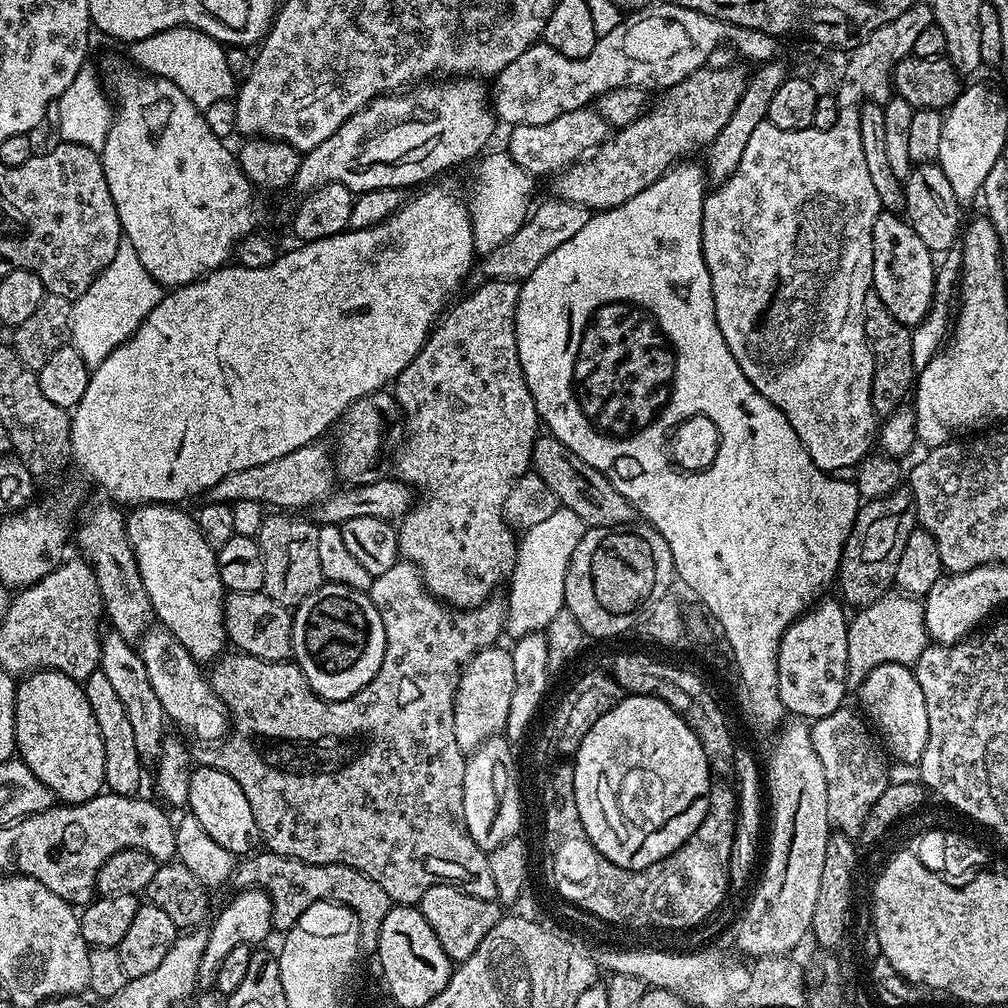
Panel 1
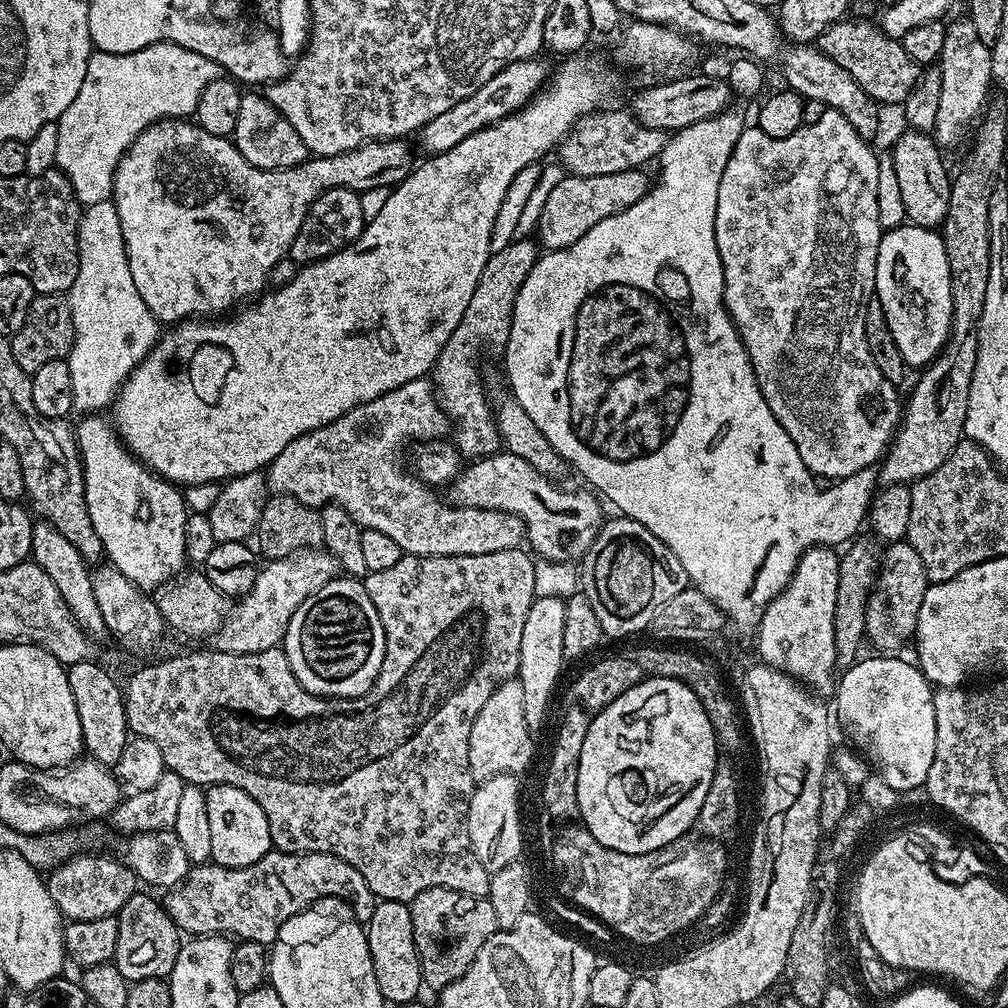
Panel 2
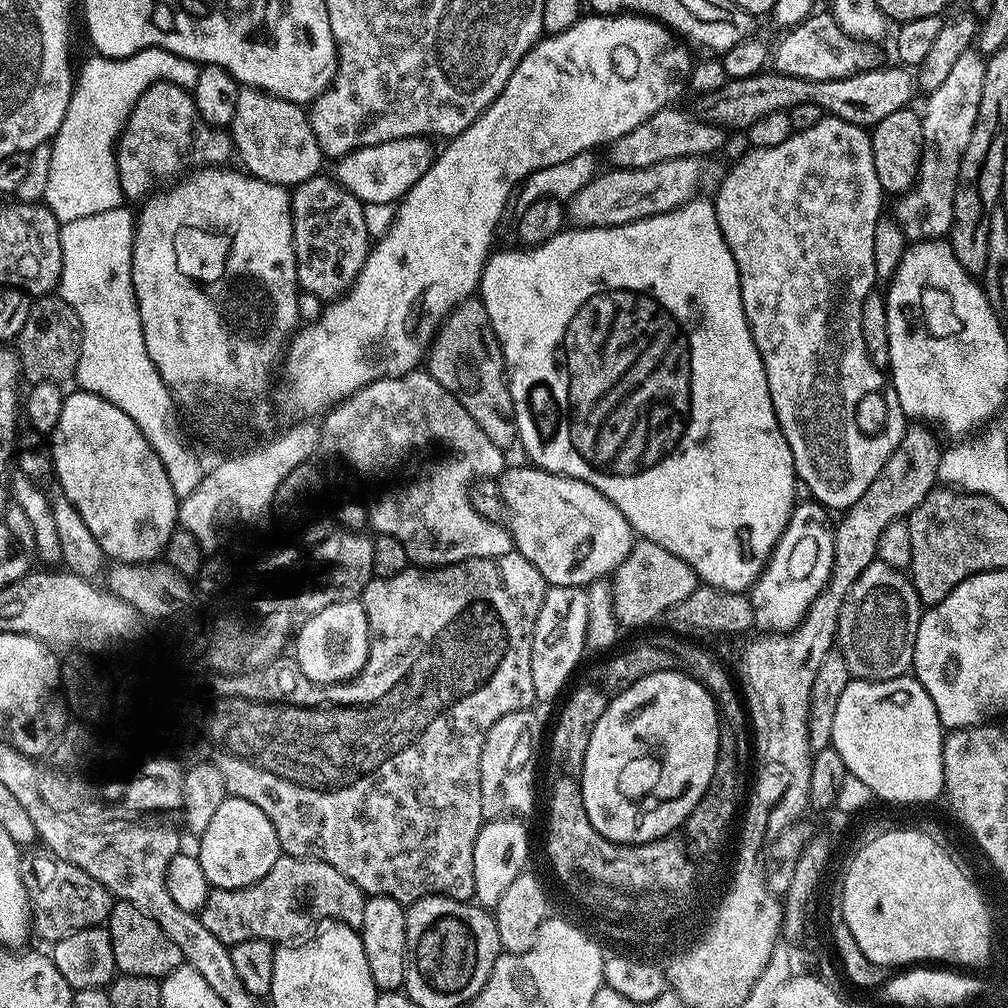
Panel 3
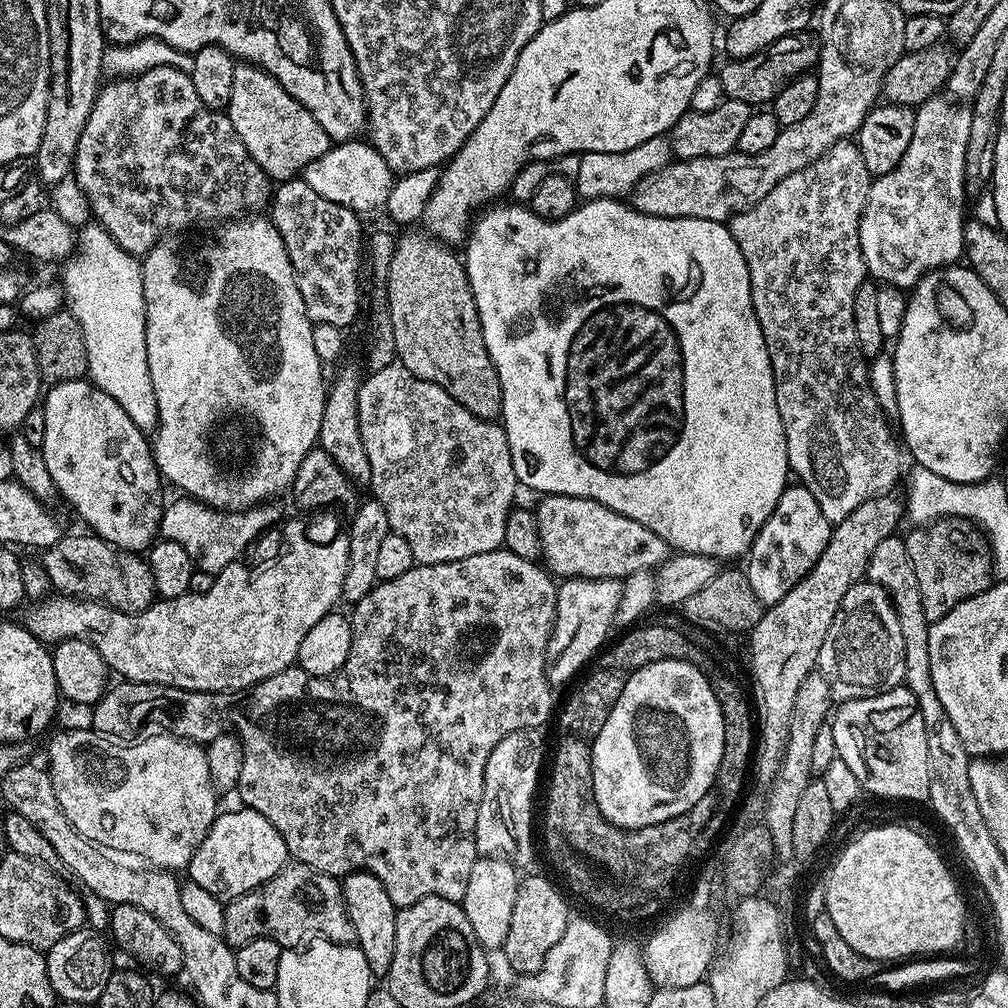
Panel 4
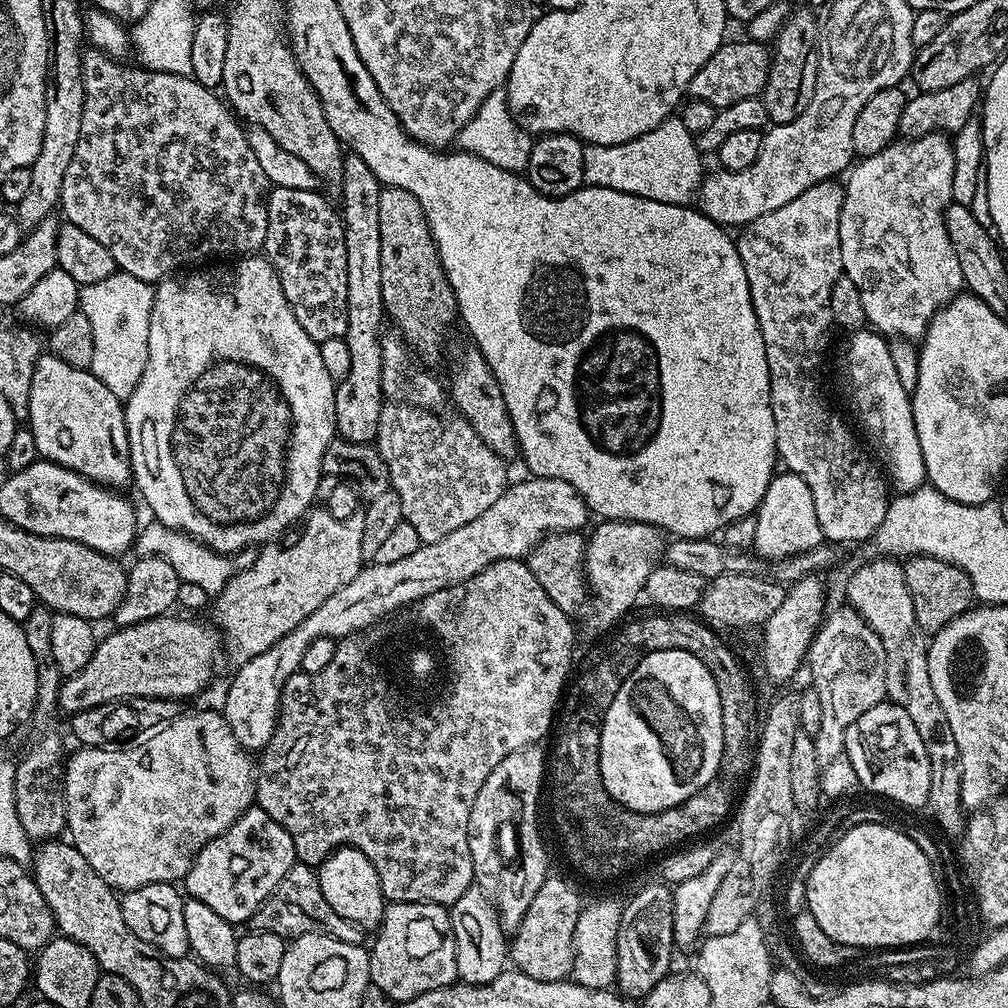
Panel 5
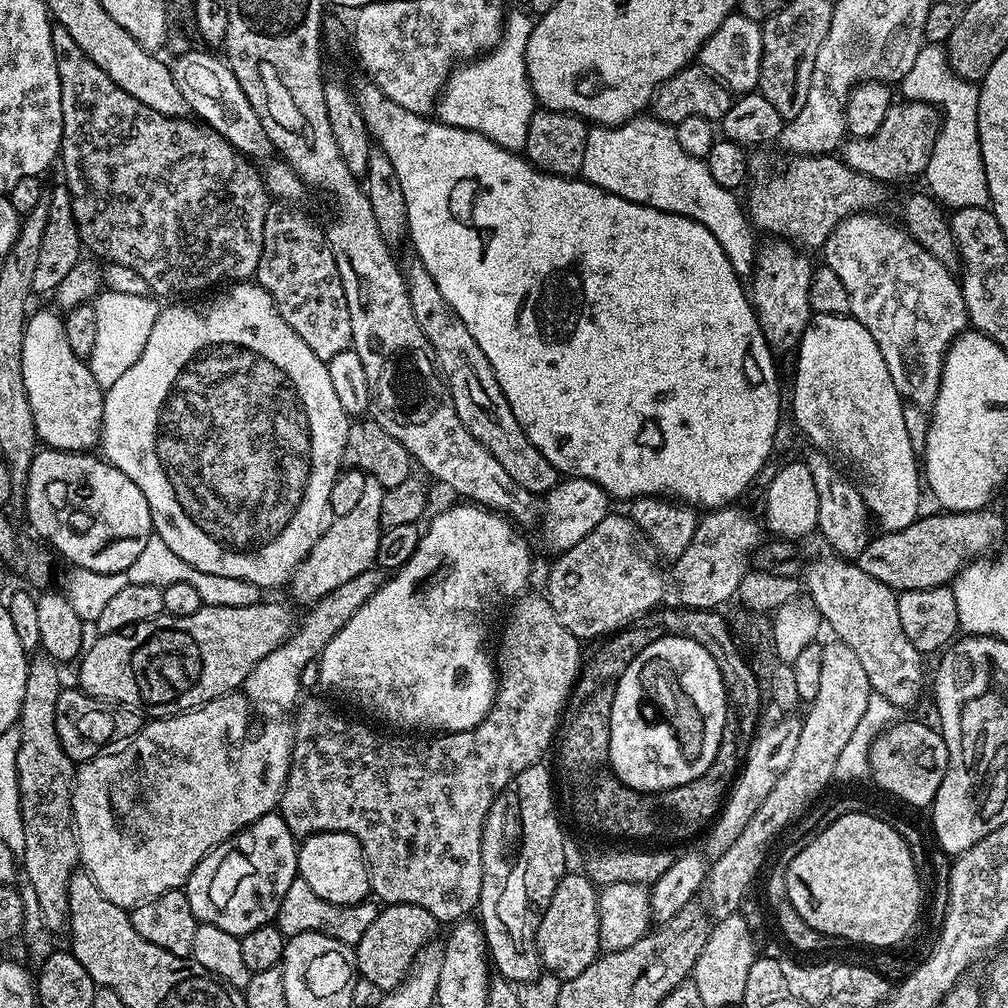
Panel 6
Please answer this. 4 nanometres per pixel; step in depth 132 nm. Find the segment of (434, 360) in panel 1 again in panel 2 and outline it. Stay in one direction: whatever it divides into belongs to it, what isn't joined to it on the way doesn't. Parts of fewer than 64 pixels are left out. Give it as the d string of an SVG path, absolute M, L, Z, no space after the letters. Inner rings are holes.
M514 239L505 249L489 256L486 266L482 266L478 286L470 298L470 306L466 306L462 314L462 322L458 322L454 334L450 334L440 357L436 359L436 367L430 373L431 383L447 419L456 423L454 444L461 457L491 456L501 447L496 417L486 395L486 388L484 392L480 385L480 348L500 350L508 343L516 295L518 290L522 290L522 282L526 282L530 270L536 265L536 248L538 249L538 244L535 239Z

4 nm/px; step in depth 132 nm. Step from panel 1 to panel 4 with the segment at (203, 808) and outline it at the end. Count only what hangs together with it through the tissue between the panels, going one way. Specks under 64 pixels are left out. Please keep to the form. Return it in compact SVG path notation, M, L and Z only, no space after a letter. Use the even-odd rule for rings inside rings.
M236 806L233 812L221 811L210 826L202 846L194 854L186 869L187 879L193 884L210 890L222 902L227 902L262 886L274 874L278 874L290 857L282 834L270 826L262 814L252 808Z

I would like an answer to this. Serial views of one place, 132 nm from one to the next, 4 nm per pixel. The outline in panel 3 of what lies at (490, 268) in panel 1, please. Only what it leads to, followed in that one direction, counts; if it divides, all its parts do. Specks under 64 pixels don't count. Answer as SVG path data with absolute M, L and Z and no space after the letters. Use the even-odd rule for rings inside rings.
M683 156L654 166L613 167L612 172L593 175L592 181L567 201L567 219L577 228L609 228L674 210L699 193L696 191L704 180L704 164L703 159Z

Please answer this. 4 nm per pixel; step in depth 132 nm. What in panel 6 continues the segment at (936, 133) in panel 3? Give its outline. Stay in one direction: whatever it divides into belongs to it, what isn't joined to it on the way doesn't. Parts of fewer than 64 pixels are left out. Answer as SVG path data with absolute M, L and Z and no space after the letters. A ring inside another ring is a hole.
M875 211L856 212L840 221L840 225L828 235L828 241L823 246L823 263L830 270L834 270L834 274L838 274L838 278L842 278L842 286L846 286L846 294L850 294L850 315L858 322L862 322L862 326L866 326L866 330L870 330L870 335L874 337L874 342L878 342L878 350L882 350L882 358L886 358L886 370L890 370L890 378L894 378L894 386L898 390L900 399L909 404L916 404L922 410L928 410L931 409L938 398L940 379L944 369L944 356L948 353L948 348L951 346L952 341L961 332L965 331L970 324L966 302L960 289L961 281L957 277L955 280L952 277L955 276L953 269L942 266L942 262L938 262L938 258L934 258L934 254L930 254L930 250L918 246L918 242L914 240L910 233L905 232L903 227L897 226L895 223L892 225L886 217L880 215L884 214L877 214Z

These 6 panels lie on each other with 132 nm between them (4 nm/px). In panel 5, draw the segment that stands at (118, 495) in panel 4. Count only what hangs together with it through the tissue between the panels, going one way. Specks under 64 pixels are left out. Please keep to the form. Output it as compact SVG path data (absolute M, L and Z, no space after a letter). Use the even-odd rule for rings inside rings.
M51 354L41 355L34 366L34 382L30 386L30 402L26 417L27 427L34 434L40 456L63 468L74 470L86 479L113 490L124 490L133 483L130 462L130 442L124 421L124 404L87 368L66 366L62 358Z

